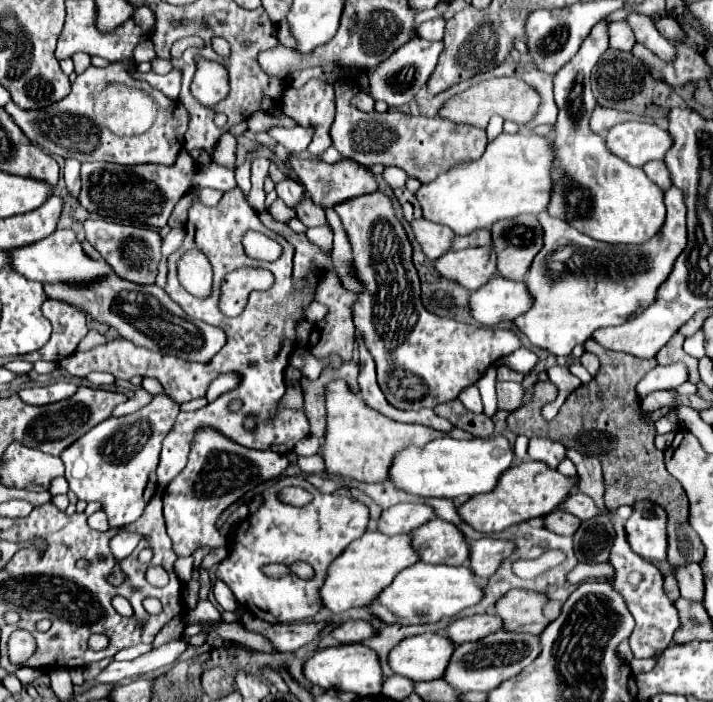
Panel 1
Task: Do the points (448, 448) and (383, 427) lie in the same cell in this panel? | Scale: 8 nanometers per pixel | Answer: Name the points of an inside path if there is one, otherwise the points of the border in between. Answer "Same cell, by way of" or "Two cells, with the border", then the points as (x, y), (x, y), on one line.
Two cells, with the border (389, 471), (394, 456), (399, 451), (404, 451), (407, 447), (425, 447), (427, 443), (444, 436), (460, 440), (472, 438), (472, 436)

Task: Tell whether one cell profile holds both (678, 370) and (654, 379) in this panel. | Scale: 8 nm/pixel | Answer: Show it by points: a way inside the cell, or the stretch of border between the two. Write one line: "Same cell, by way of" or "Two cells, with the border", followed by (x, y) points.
Same cell, by way of (665, 378)

